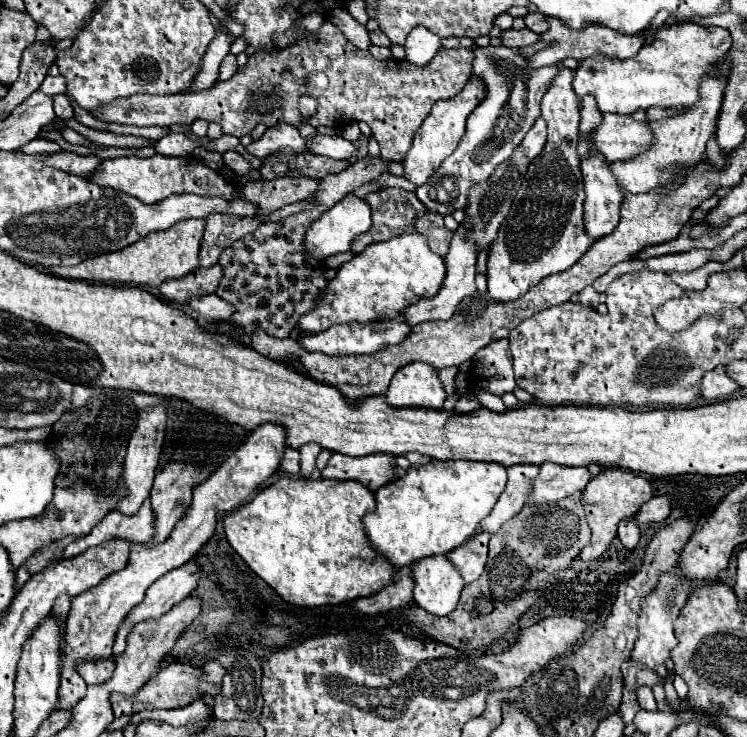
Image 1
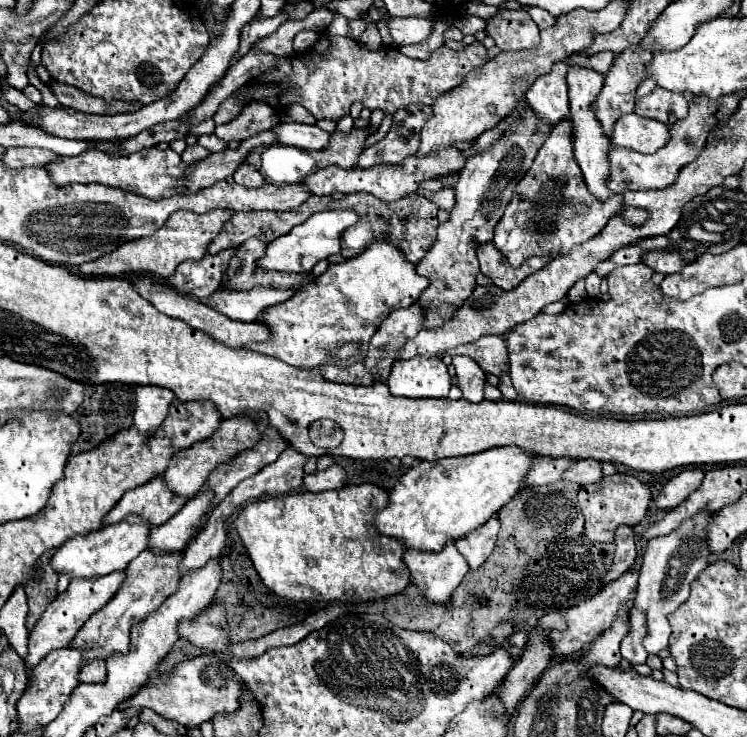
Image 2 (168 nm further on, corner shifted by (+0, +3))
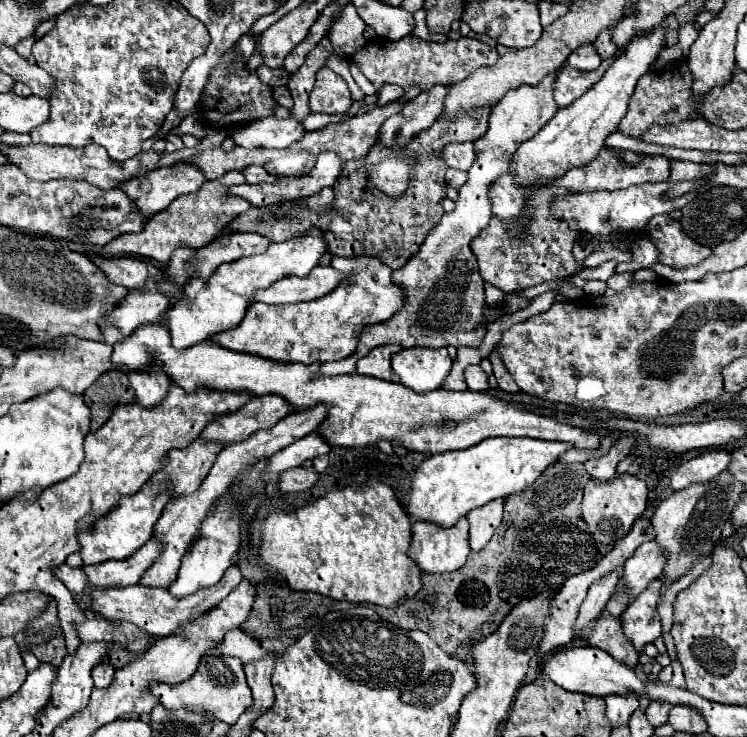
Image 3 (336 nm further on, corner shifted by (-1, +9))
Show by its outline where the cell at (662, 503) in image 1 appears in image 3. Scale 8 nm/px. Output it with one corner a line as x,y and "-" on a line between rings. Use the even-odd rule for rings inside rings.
706,451
686,463
682,463
672,479
670,479
670,487
674,491
680,491
684,487
690,487
694,483
710,483
710,479
714,479
716,475
720,475
730,463
730,453
728,451

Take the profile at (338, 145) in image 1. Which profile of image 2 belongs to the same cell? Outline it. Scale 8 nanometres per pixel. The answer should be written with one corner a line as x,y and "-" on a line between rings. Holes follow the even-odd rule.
281,123
281,125
275,125
271,131
275,133
279,145
289,145
289,147
307,149
307,151
323,149
329,141
329,133
325,133
317,125

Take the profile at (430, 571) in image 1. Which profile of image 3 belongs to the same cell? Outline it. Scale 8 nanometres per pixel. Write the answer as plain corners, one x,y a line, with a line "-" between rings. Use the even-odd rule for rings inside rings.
462,517
454,527
440,529
432,523
418,521
412,525
412,543
408,549
408,557
420,567
424,573
452,573
460,569
470,555
468,547
468,521

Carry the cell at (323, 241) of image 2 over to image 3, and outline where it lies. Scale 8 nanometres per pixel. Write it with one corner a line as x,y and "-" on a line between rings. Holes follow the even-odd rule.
310,227
310,231
306,231
304,235
286,239
282,243
270,243
266,253
220,265
208,281
190,279
184,285
184,299
166,311
172,345
174,347
192,347
220,331
236,327
240,323
240,319
244,317
244,313
252,301
252,293
256,289
268,287
270,283
284,279
288,275
306,277
310,273
310,269
320,263
320,257
326,251
328,251
328,245
324,243
320,229

